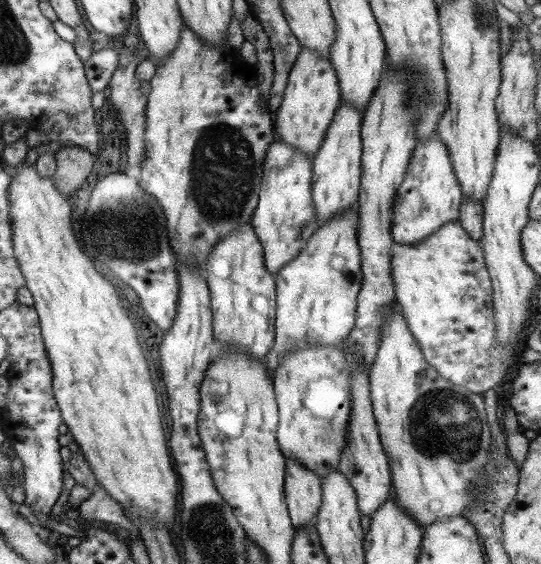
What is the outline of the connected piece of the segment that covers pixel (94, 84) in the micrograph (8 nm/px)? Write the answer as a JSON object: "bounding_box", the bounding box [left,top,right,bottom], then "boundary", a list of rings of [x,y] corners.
{"bounding_box":[84,48,117,94],"boundary":[[[111,48],[100,50],[84,63],[85,76],[93,94],[106,92],[110,79],[116,71],[117,54]]]}

